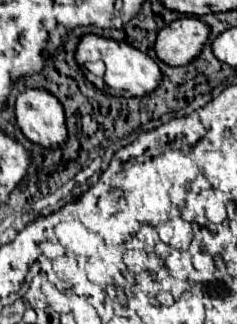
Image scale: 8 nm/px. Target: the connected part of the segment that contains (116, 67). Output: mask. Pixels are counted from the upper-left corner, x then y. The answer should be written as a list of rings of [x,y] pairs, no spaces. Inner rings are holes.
[[[86,35],[82,37],[78,51],[76,51],[76,61],[80,65],[80,69],[84,69],[84,75],[104,93],[112,95],[112,97],[144,97],[148,93],[154,93],[162,81],[162,71],[158,67],[158,63],[148,57],[146,53],[130,47],[128,43],[116,43],[114,39],[104,39],[98,35]],[[88,61],[104,61],[106,65],[106,73],[104,77],[96,77],[90,71],[86,71],[84,63]]]

